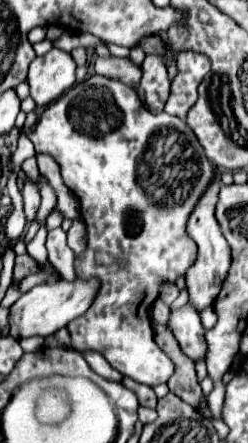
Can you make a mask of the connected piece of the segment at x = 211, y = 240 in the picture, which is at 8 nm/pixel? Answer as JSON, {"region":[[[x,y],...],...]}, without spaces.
{"region":[[[216,173],[214,183],[206,189],[206,195],[202,195],[198,207],[192,211],[192,215],[188,219],[188,225],[186,225],[188,235],[198,245],[198,259],[190,267],[190,271],[186,273],[186,287],[188,287],[188,295],[190,295],[190,305],[196,307],[196,311],[202,311],[202,309],[214,305],[214,301],[216,301],[216,297],[218,297],[218,293],[222,289],[222,283],[226,281],[226,275],[228,275],[228,269],[230,269],[230,261],[232,261],[230,259],[230,247],[228,247],[224,235],[220,233],[218,221],[214,219],[214,207],[216,207],[216,201],[218,201],[218,189],[220,189],[220,177]]]}

